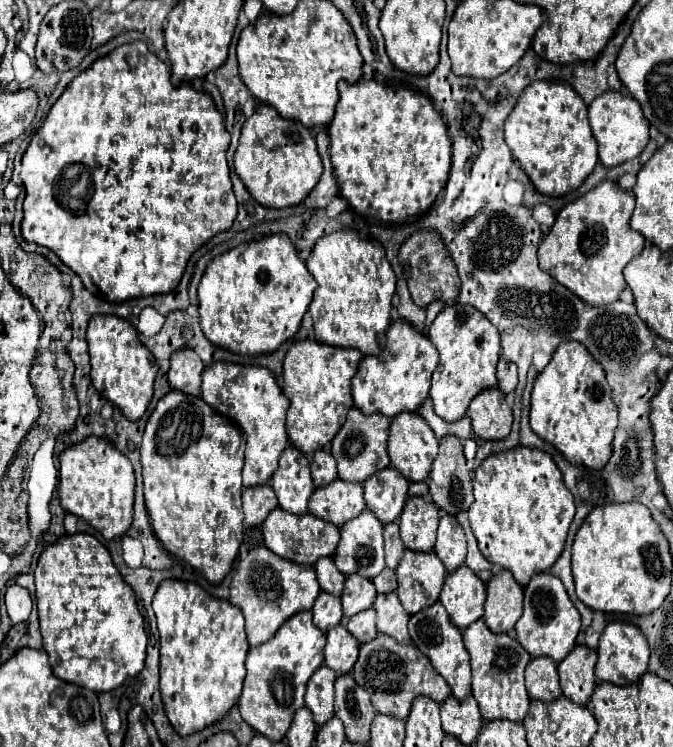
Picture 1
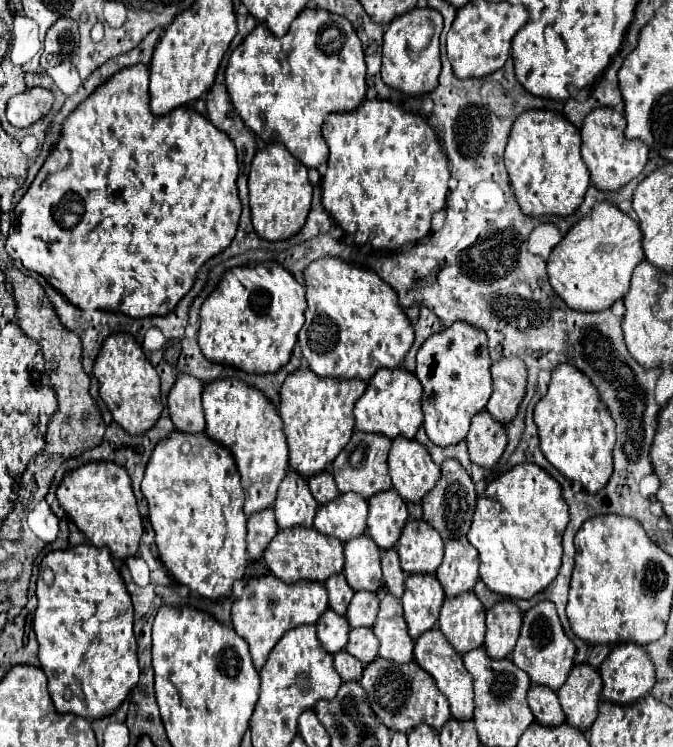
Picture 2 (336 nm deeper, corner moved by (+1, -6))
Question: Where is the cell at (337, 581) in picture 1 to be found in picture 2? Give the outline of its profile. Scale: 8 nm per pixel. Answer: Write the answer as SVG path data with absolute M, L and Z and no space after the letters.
M335 574L331 578L325 580L325 588L327 588L327 594L329 594L329 608L335 610L337 614L345 614L347 612L347 606L353 598L353 590L351 586L347 584L345 576L343 574Z

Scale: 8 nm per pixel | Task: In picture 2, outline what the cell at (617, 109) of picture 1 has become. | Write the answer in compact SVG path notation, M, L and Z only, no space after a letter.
M605 106L591 110L585 116L583 128L581 128L581 158L585 160L589 172L591 172L591 184L601 190L617 190L625 186L629 180L639 176L647 164L647 152L649 148L641 140L627 140L625 138L625 116L617 110L605 110Z

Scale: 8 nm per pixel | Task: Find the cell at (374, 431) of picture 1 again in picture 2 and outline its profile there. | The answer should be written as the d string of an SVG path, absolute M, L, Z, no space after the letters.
M355 430L349 444L341 450L341 454L333 460L331 472L335 476L339 492L357 492L363 498L371 498L373 494L385 492L391 488L389 468L387 468L387 456L389 456L391 440L383 434L367 434Z

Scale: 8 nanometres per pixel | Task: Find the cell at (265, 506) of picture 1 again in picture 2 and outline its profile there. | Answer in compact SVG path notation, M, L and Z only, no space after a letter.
M273 508L261 510L259 514L249 516L249 534L247 534L247 552L253 560L259 560L263 556L263 550L277 534L279 526L275 522Z

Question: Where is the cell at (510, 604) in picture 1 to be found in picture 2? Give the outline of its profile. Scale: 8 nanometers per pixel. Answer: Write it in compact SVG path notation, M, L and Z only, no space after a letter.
M505 600L487 610L485 650L491 658L505 658L513 652L521 630L521 610Z

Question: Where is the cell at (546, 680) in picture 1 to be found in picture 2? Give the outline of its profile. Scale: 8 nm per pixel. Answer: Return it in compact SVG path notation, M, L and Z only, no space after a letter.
M531 684L527 702L535 716L535 722L543 726L559 726L565 722L565 714L559 706L559 698L551 688L541 684Z

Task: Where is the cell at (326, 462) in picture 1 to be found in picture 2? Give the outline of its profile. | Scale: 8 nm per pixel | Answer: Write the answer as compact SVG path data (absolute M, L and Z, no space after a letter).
M327 470L311 476L311 478L309 478L309 488L311 488L311 494L315 496L315 500L317 500L319 504L325 504L325 502L333 500L333 498L339 494L337 484L333 482L331 472L327 472Z

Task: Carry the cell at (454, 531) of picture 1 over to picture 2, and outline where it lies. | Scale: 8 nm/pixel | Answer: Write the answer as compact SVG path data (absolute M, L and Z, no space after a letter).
M449 540L445 542L445 558L435 576L441 582L445 596L453 598L457 594L473 590L479 578L477 568L479 568L477 550L469 542Z

